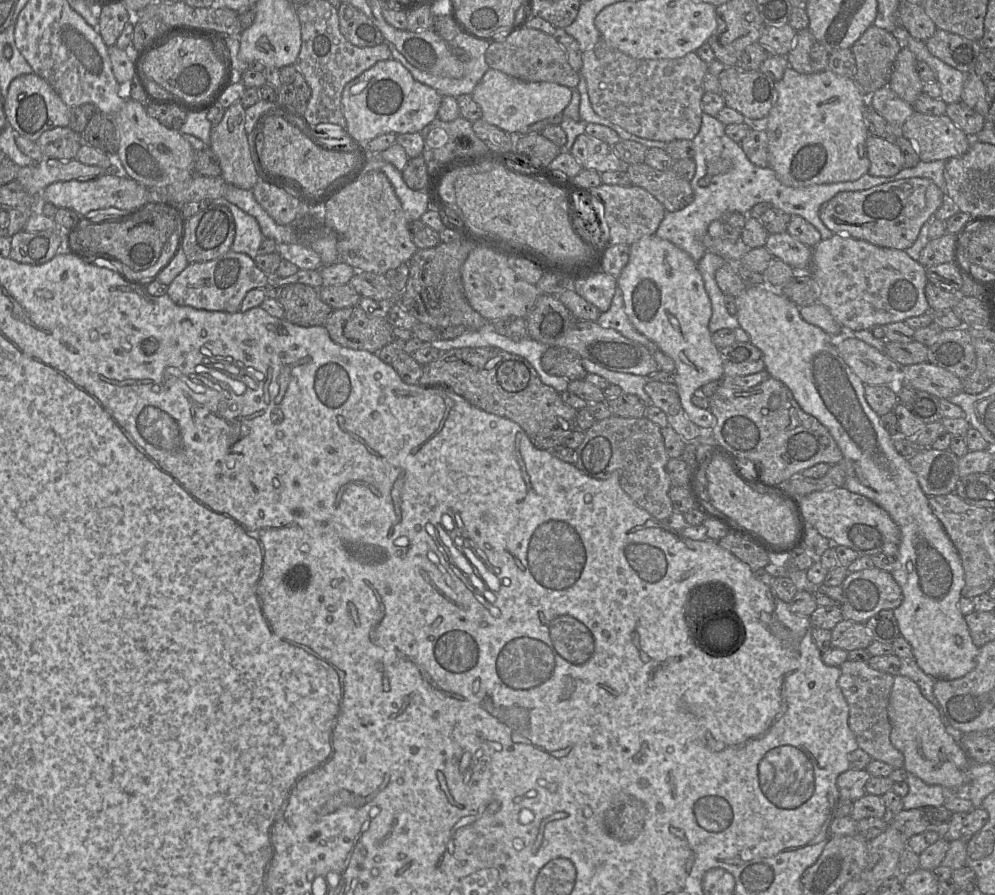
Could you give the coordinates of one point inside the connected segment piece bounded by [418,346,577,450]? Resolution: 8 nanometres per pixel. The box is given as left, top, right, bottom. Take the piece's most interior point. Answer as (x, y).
(489, 378)

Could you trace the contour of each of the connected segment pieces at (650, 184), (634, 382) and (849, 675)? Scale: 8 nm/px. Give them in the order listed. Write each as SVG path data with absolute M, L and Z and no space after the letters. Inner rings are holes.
M646 163L627 166L631 183L651 193L666 212L684 209L694 200L691 183L673 170L659 171Z
M582 358L581 362L588 373L597 374L606 379L609 383L618 385L625 394L637 396L646 407L652 405L650 397L644 390L644 386L649 381L649 377L610 371L596 365L586 358Z
M846 660L840 667L838 685L849 706L849 727L858 747L873 760L882 761L895 769L904 767L904 756L891 743L888 705L895 676L873 669L868 663Z

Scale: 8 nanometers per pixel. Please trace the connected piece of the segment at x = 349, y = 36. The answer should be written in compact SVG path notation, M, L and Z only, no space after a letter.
M342 2L338 7L339 30L344 38L358 47L372 47L384 42L384 37L372 20L360 9Z

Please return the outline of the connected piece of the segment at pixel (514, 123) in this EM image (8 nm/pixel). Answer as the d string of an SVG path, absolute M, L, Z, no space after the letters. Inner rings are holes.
M489 68L471 93L482 110L482 119L511 134L562 113L571 101L572 89L553 82L530 82Z

